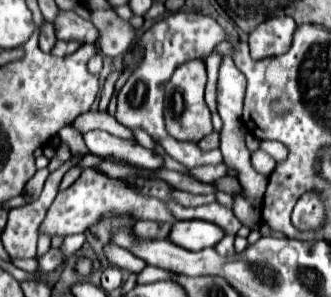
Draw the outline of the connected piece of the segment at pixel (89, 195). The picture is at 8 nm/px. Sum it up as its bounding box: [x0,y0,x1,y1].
[40,168,174,238]

